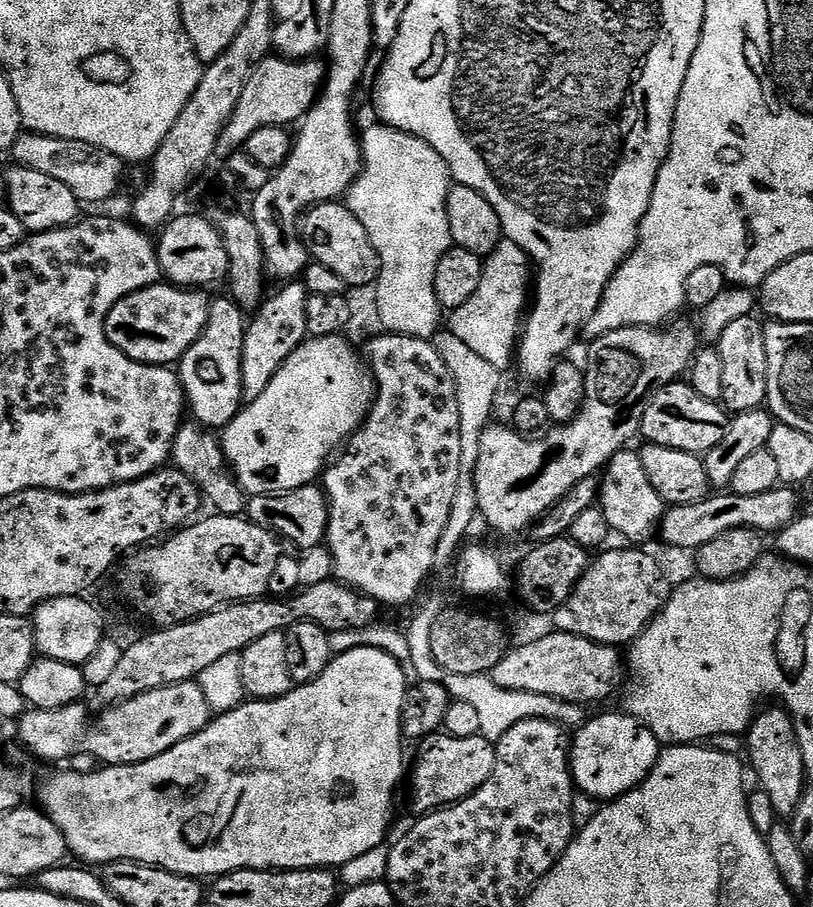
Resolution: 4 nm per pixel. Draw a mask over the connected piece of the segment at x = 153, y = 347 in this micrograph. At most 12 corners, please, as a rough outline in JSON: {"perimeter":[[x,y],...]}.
{"perimeter":[[203,291],[131,292],[104,329],[139,364],[175,365],[208,325]]}

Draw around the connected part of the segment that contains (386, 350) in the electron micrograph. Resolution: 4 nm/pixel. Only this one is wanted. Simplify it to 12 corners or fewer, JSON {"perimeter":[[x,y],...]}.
{"perimeter":[[379,334],[360,431],[327,465],[340,583],[425,591],[461,465],[432,340]]}

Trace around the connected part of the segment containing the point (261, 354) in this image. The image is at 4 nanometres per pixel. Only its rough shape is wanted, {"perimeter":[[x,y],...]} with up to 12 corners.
{"perimeter":[[288,282],[247,325],[245,401],[309,339],[309,291]]}

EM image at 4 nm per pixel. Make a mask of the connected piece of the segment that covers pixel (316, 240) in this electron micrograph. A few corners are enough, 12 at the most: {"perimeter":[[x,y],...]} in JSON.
{"perimeter":[[344,202],[302,217],[309,257],[345,285],[375,285],[380,259]]}

